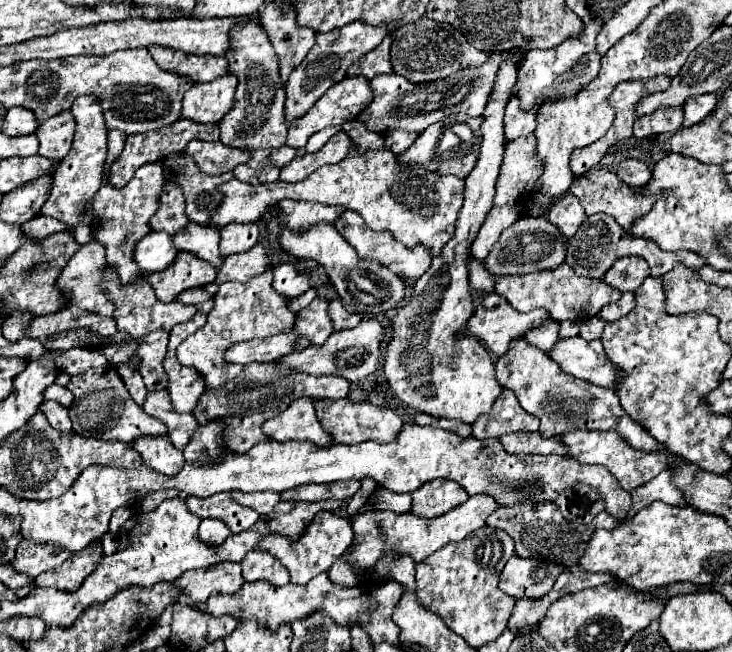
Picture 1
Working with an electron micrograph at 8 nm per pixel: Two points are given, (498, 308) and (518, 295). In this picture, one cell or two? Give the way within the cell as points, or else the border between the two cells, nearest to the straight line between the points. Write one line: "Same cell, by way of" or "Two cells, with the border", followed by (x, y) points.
Two cells, with the border (494, 291), (499, 296), (505, 298), (519, 312), (529, 313), (531, 310), (545, 309), (546, 313), (549, 313), (550, 317), (553, 318), (553, 321)

